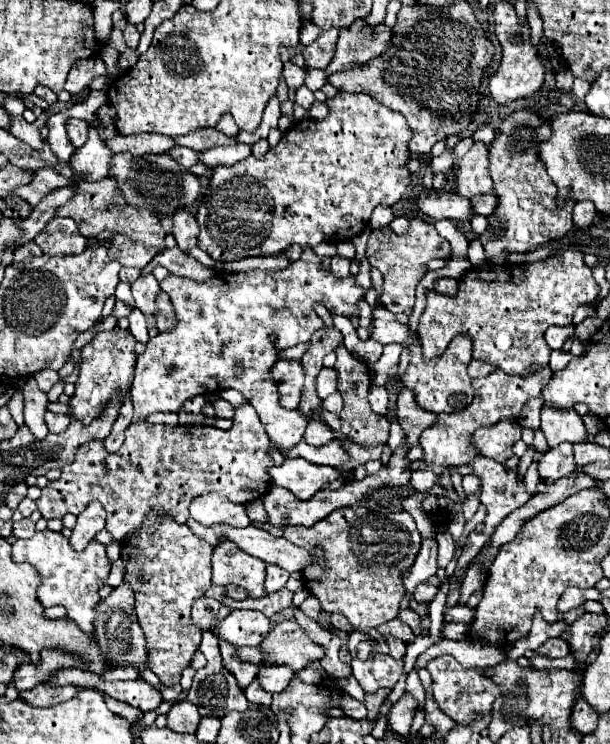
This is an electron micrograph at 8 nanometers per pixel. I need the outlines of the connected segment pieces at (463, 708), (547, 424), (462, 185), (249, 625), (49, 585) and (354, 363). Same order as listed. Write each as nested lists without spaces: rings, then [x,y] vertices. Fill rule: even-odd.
[[[441,655],[437,659],[431,659],[427,663],[427,671],[433,679],[433,699],[439,705],[439,709],[449,715],[453,721],[461,725],[473,723],[479,715],[489,715],[493,709],[493,701],[501,697],[501,685],[493,681],[493,677],[485,675],[483,669],[467,669],[463,667],[455,657]]]
[[[545,405],[541,411],[541,431],[547,437],[549,447],[557,447],[561,443],[585,443],[589,433],[581,415],[575,409],[557,409]]]
[[[475,143],[471,151],[459,161],[459,177],[453,191],[467,199],[493,191],[493,179],[489,177],[487,147],[483,143]]]
[[[231,611],[215,625],[215,635],[235,647],[257,647],[269,629],[271,621],[261,611]]]
[[[45,529],[37,531],[31,539],[17,539],[13,543],[13,561],[29,563],[37,569],[41,577],[37,599],[45,609],[55,605],[65,607],[67,619],[75,621],[77,627],[89,637],[95,637],[93,621],[97,617],[97,605],[101,603],[99,589],[107,583],[107,577],[111,573],[111,559],[107,557],[103,543],[93,539],[83,551],[73,551],[69,539],[63,533]]]
[[[343,343],[337,345],[335,355],[337,355],[337,363],[339,363],[339,365],[335,365],[335,371],[339,377],[339,393],[343,395],[343,401],[345,401],[343,411],[339,413],[343,435],[359,445],[365,445],[365,447],[377,445],[377,443],[387,443],[389,423],[385,417],[377,417],[377,413],[373,413],[373,409],[369,409],[369,401],[367,401],[371,379],[365,373],[369,373],[369,367],[361,359],[357,359]]]

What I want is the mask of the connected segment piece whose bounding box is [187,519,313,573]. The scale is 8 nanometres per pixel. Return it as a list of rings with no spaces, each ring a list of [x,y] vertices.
[[[189,519],[187,521],[187,525],[191,527],[191,531],[197,535],[197,537],[201,537],[203,541],[207,541],[209,545],[217,545],[217,541],[225,535],[229,541],[233,541],[239,549],[243,549],[245,553],[249,553],[249,555],[253,555],[253,557],[259,557],[259,559],[263,559],[265,563],[275,563],[275,565],[279,565],[279,567],[283,567],[285,571],[289,571],[289,573],[295,573],[295,571],[303,571],[303,569],[307,569],[309,565],[311,565],[311,561],[313,561],[313,557],[311,557],[311,553],[307,551],[307,549],[301,549],[301,547],[297,547],[297,545],[293,545],[291,541],[287,541],[285,537],[273,537],[269,531],[265,531],[265,529],[257,529],[257,527],[243,527],[243,529],[237,529],[237,527],[231,527],[231,525],[213,525],[213,527],[203,527],[203,525],[199,525],[197,521],[193,521],[193,519]]]

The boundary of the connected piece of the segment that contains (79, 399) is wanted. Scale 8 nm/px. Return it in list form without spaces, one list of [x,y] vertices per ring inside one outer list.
[[[115,327],[113,331],[103,331],[93,337],[91,343],[87,343],[81,349],[81,361],[79,361],[79,379],[75,383],[75,395],[69,399],[71,417],[75,421],[81,421],[83,425],[89,425],[95,421],[101,411],[109,405],[113,397],[123,401],[129,393],[129,385],[133,383],[135,373],[135,337],[129,329]]]

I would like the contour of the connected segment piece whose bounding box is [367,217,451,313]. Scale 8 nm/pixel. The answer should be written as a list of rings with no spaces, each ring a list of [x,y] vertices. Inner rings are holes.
[[[421,217],[411,219],[409,231],[397,235],[389,229],[389,225],[379,227],[371,233],[367,243],[367,259],[373,267],[377,267],[383,275],[383,293],[381,303],[391,313],[403,313],[415,305],[415,287],[425,275],[425,265],[429,259],[445,259],[451,253],[449,241],[443,239],[433,224],[427,223]]]

